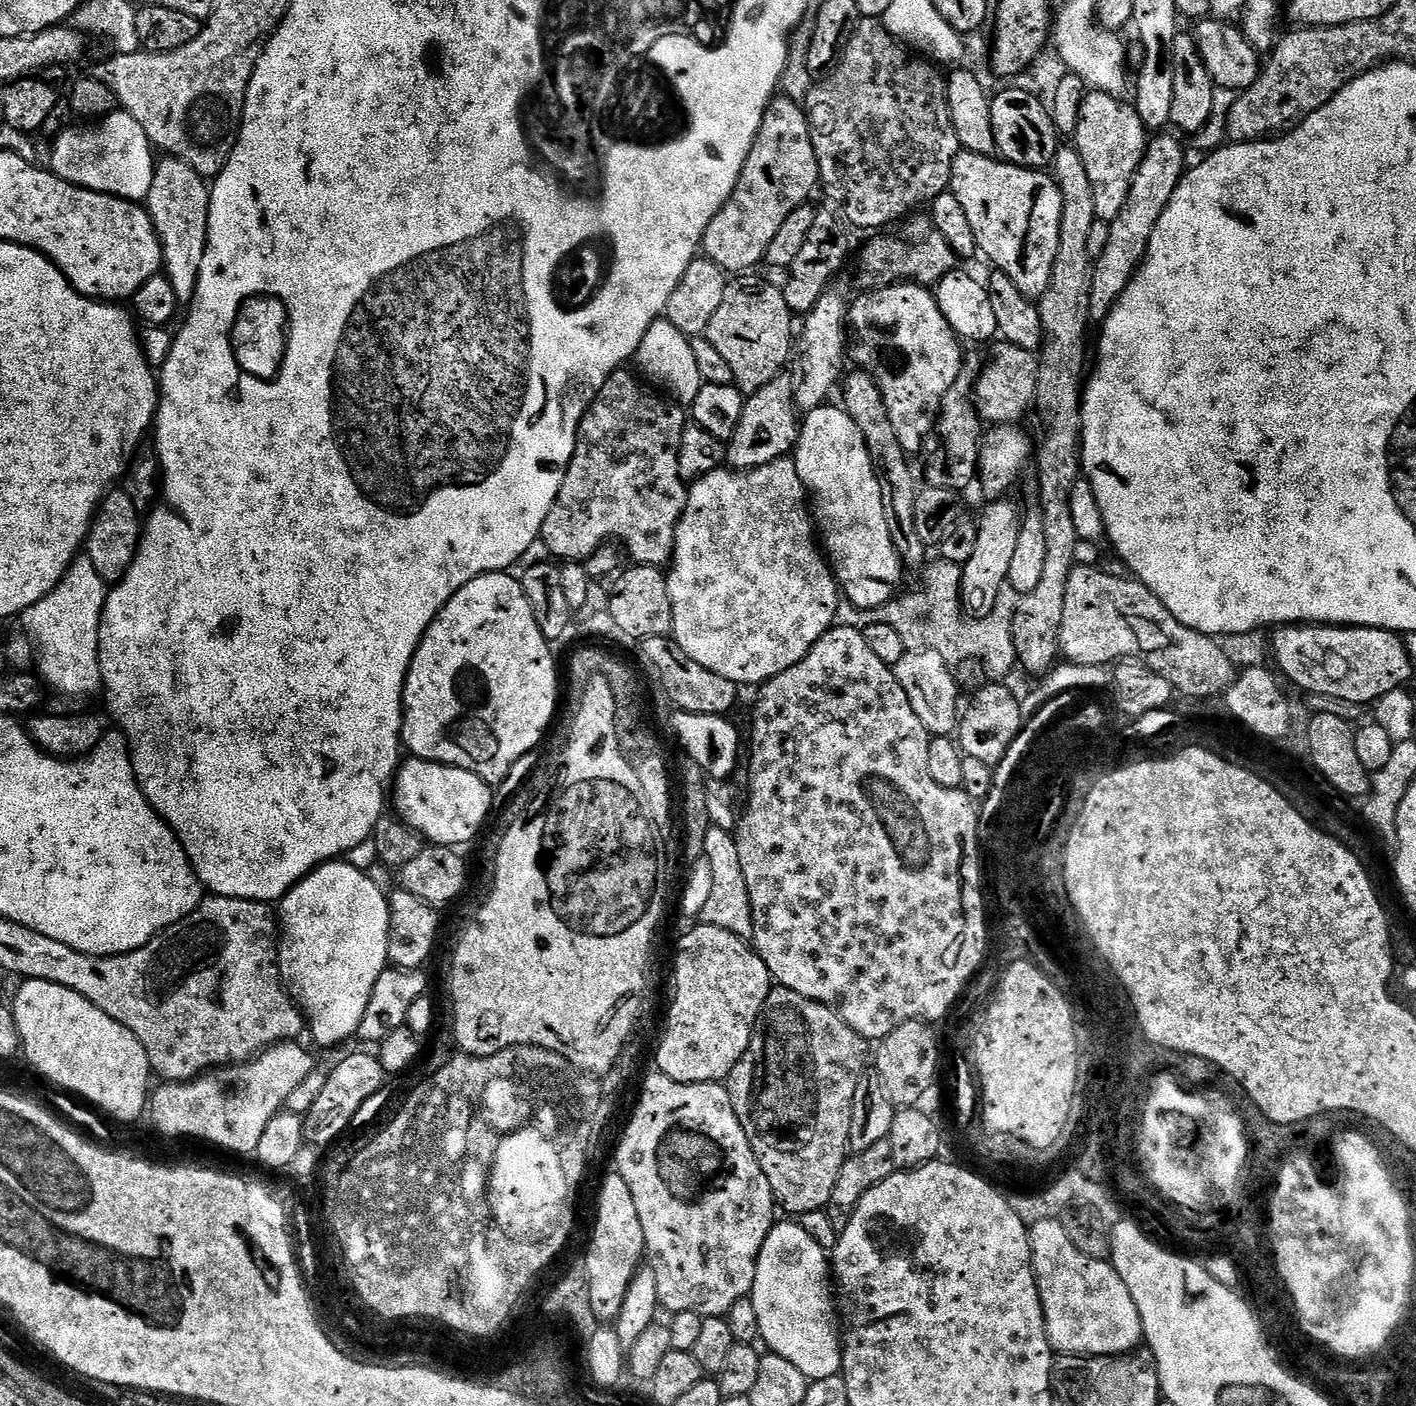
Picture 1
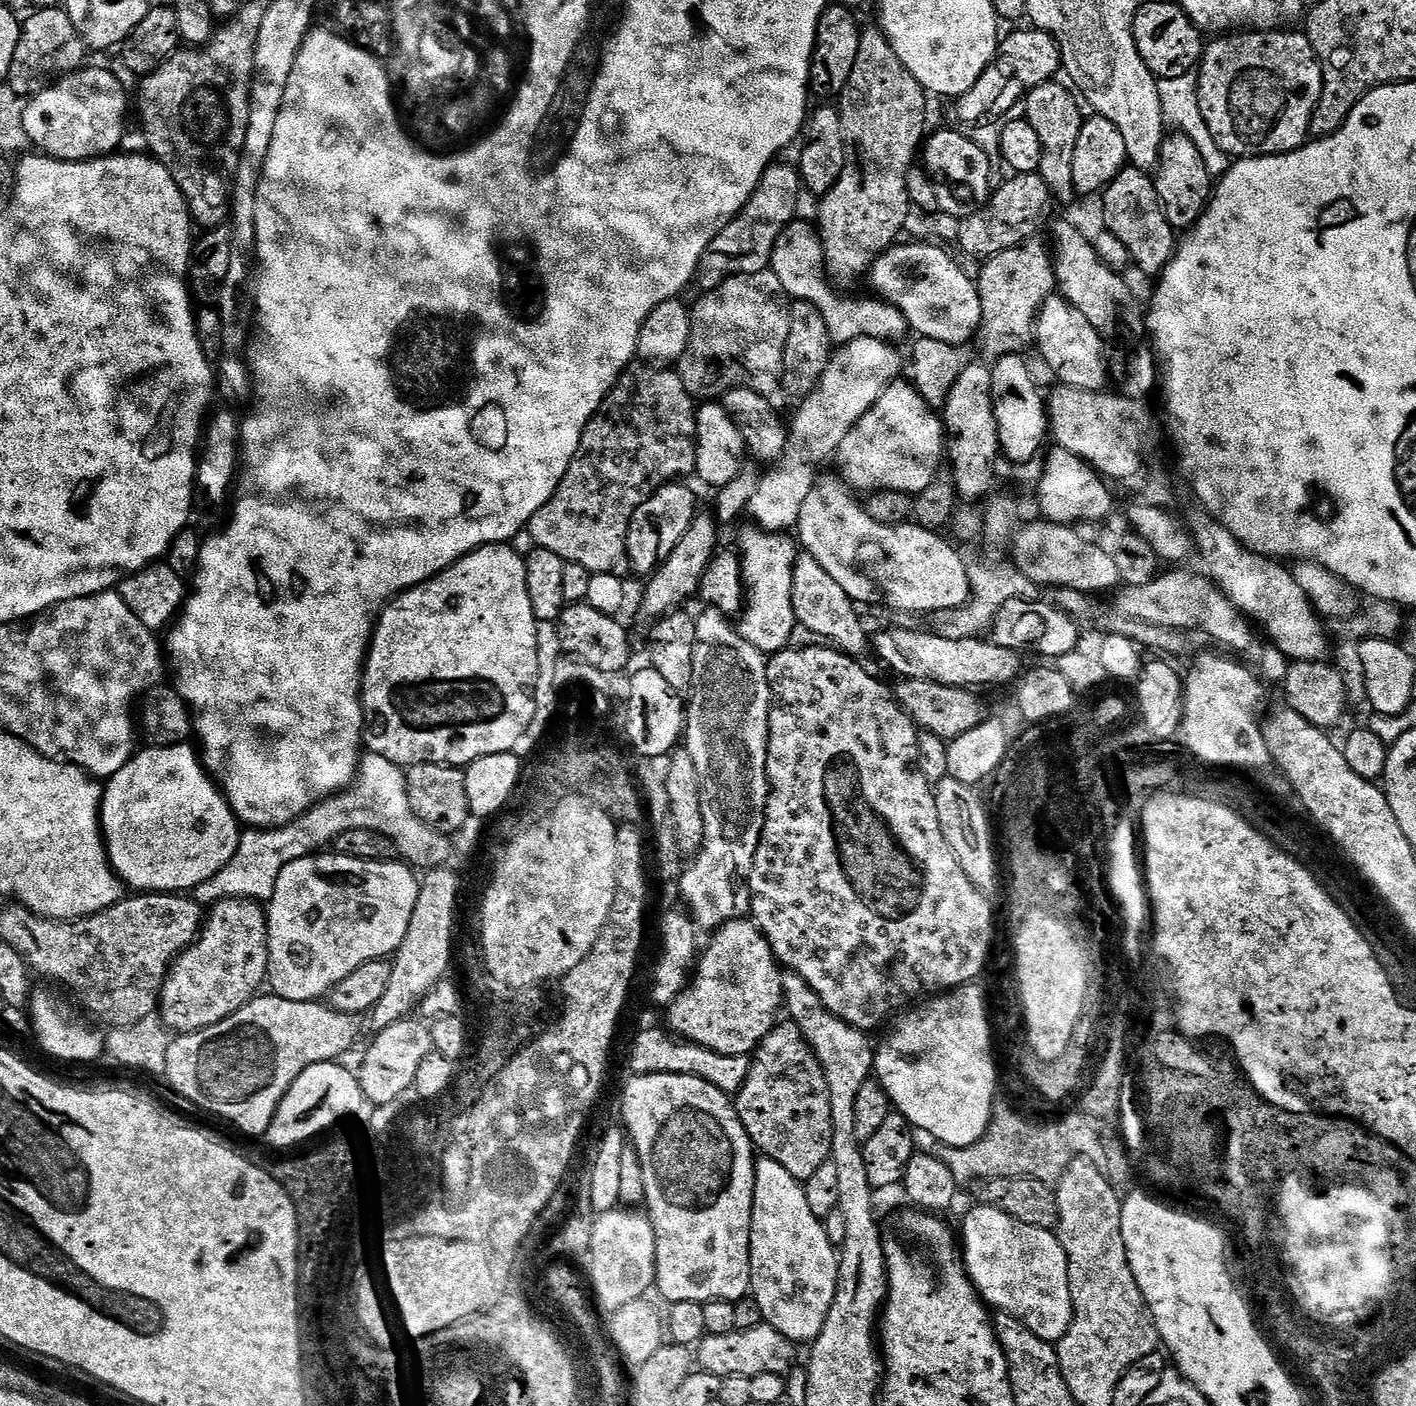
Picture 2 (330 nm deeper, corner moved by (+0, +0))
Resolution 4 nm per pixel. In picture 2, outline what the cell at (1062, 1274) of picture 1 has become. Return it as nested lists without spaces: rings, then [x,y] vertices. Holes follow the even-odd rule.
[[[975,1206],[968,1212],[964,1220],[964,1240],[962,1236],[962,1259],[968,1277],[972,1279],[980,1294],[981,1300],[989,1309],[1005,1312],[1018,1318],[1038,1338],[1060,1341],[1072,1325],[1072,1298],[1070,1296],[1070,1278],[1068,1277],[1068,1259],[1066,1250],[1062,1250],[1059,1235],[1055,1231],[1047,1232],[1038,1226],[1026,1226],[1026,1222],[1018,1222],[1010,1218],[1010,1214],[1002,1214],[1002,1210],[987,1206]]]

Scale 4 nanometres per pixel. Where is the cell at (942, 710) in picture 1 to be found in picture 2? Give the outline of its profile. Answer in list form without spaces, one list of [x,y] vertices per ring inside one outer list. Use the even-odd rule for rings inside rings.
[[[807,554],[797,555],[794,566],[794,612],[796,614],[797,625],[801,629],[813,632],[816,636],[821,636],[821,641],[835,646],[848,656],[857,658],[863,657],[863,652],[870,648],[870,632],[864,629],[864,624],[860,621],[857,605],[826,574],[826,570],[818,562]]]

